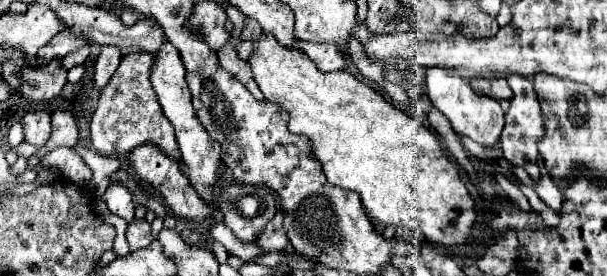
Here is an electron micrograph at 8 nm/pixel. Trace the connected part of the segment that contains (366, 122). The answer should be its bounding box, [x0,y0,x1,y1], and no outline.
[249,33,477,247]

